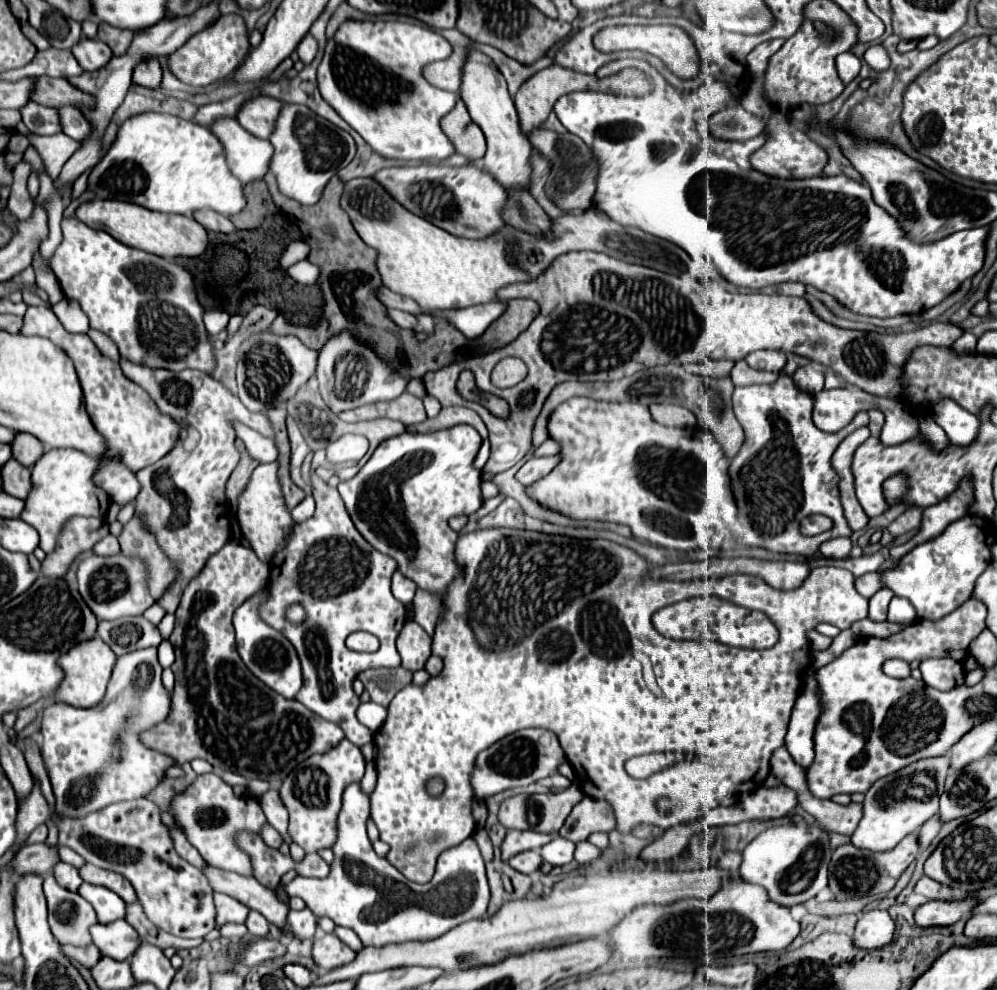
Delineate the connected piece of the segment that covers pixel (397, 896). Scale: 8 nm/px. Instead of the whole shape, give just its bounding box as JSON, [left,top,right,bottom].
[285,783,489,947]

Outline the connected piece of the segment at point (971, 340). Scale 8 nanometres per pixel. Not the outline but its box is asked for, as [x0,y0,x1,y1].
[953,333,977,353]

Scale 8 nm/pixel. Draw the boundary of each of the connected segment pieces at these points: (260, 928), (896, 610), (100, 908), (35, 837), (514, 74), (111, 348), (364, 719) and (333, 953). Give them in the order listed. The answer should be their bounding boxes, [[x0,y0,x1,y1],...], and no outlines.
[[245,911,269,937],[887,597,917,623],[79,883,125,923],[19,824,48,850],[479,45,553,93],[87,329,119,361],[357,701,387,731],[311,933,355,971]]

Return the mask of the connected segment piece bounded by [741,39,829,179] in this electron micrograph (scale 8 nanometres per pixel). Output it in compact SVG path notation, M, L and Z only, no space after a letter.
M771 39L771 41L765 41L761 45L757 45L749 55L747 55L747 69L753 77L749 89L741 95L741 105L743 109L747 109L747 113L751 115L757 115L761 119L765 119L765 135L767 135L767 141L765 145L751 157L751 165L753 169L765 173L765 175L771 175L771 177L785 177L785 179L805 179L805 177L815 177L819 173L823 173L823 167L827 165L827 151L817 145L801 127L797 127L795 123L791 123L789 119L785 119L783 113L775 113L769 103L765 101L765 89L763 89L763 75L765 75L765 69L767 69L767 63L769 63L769 57L773 53L779 51L779 47L785 43L785 39Z

